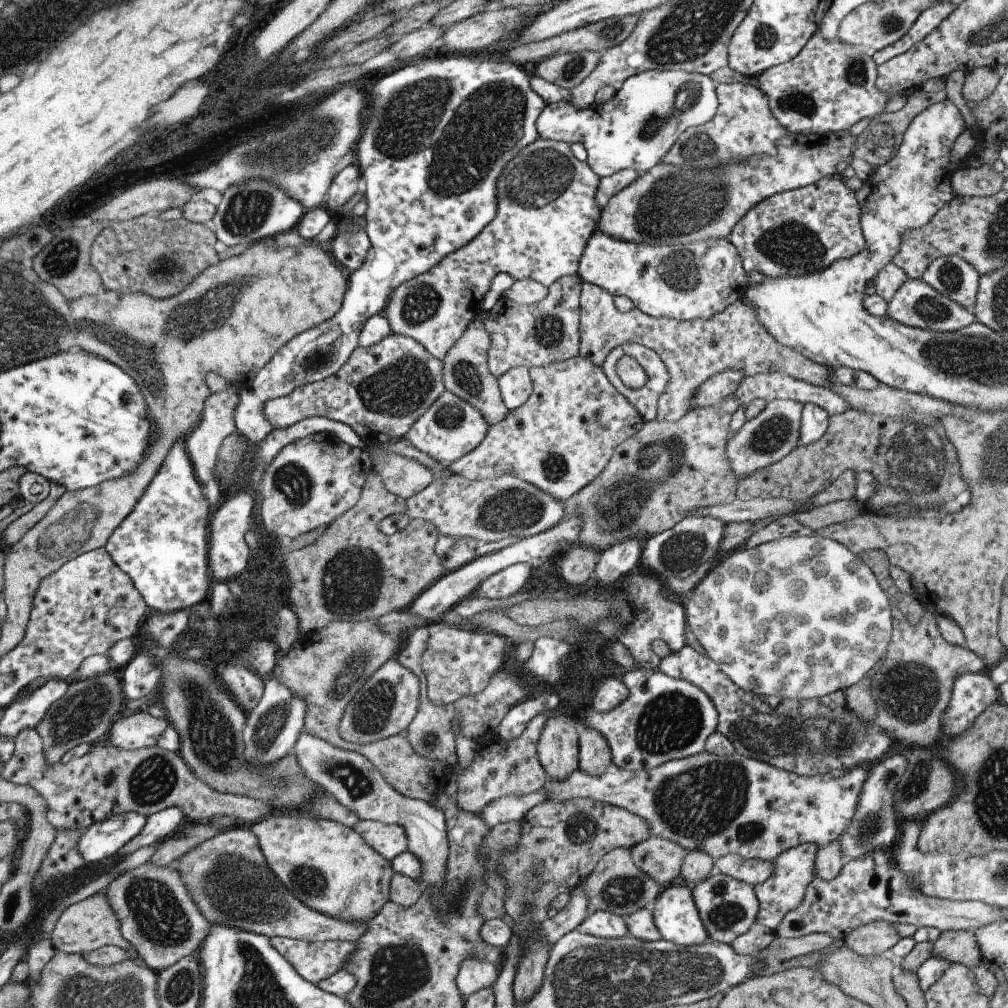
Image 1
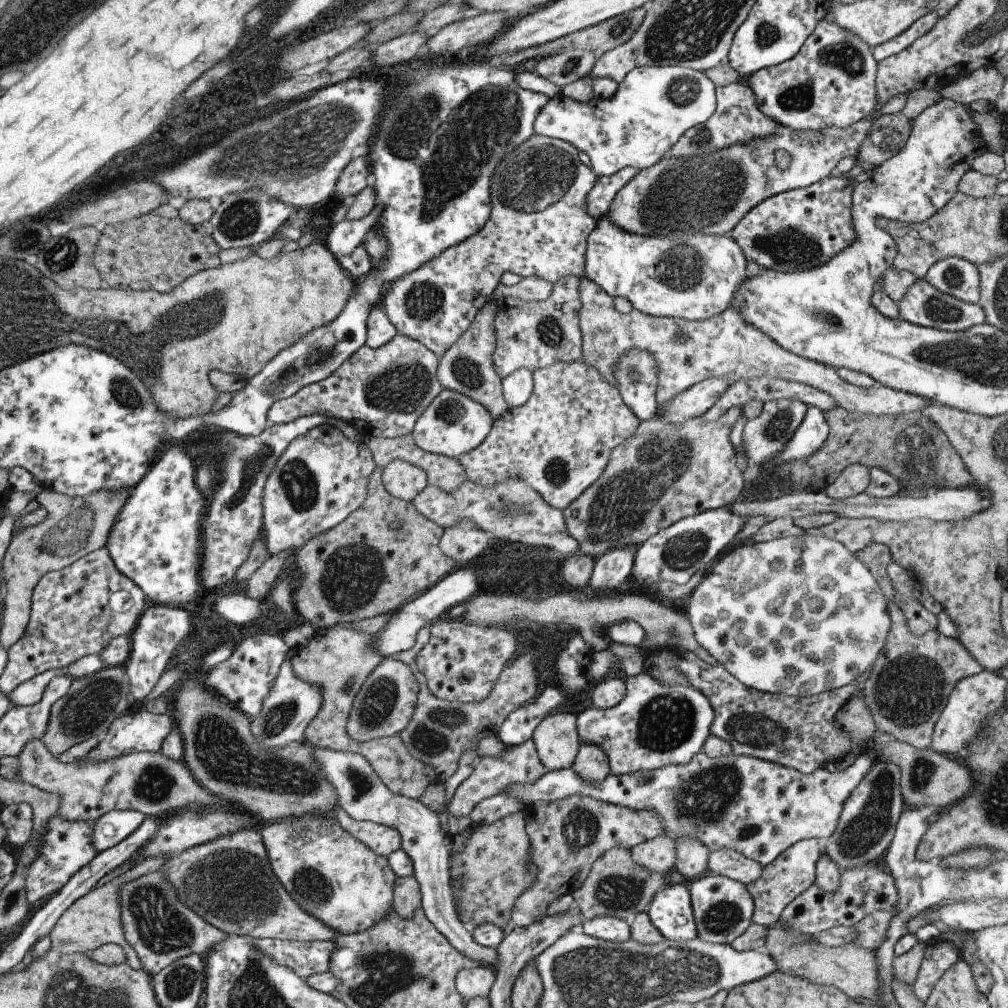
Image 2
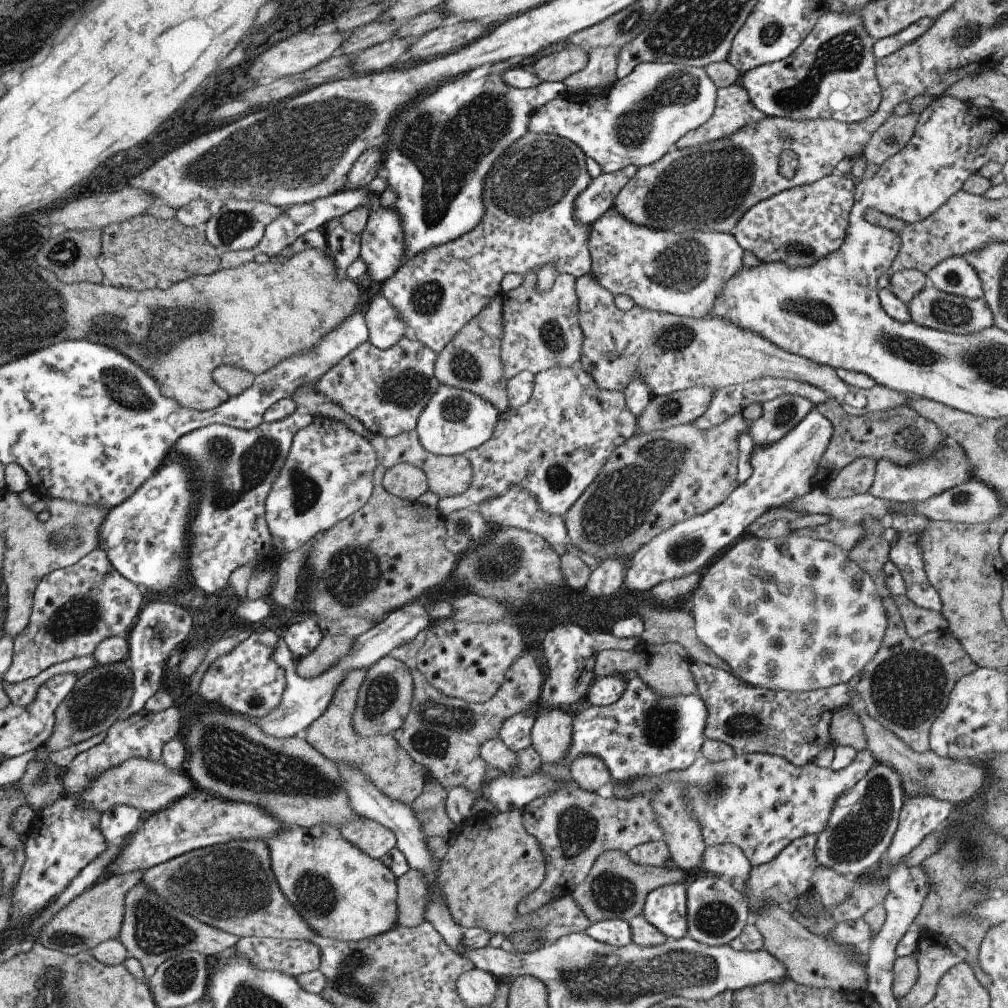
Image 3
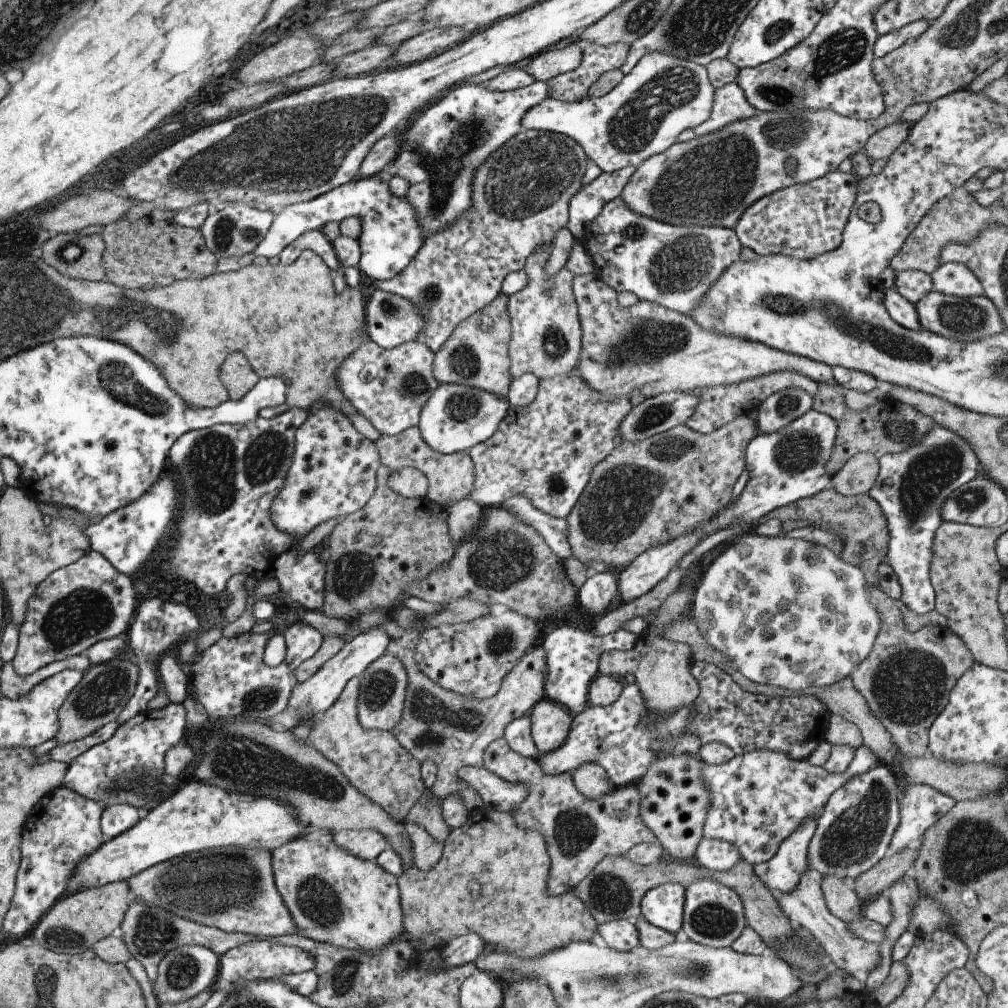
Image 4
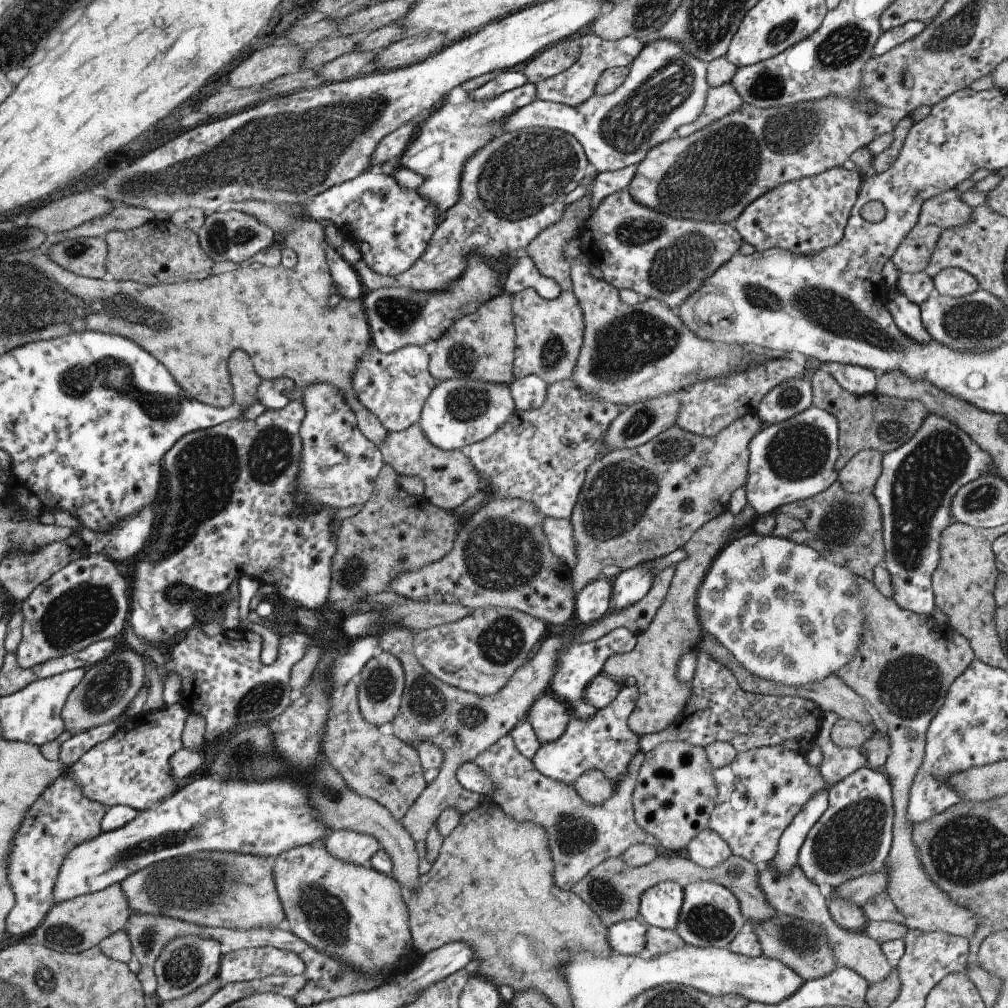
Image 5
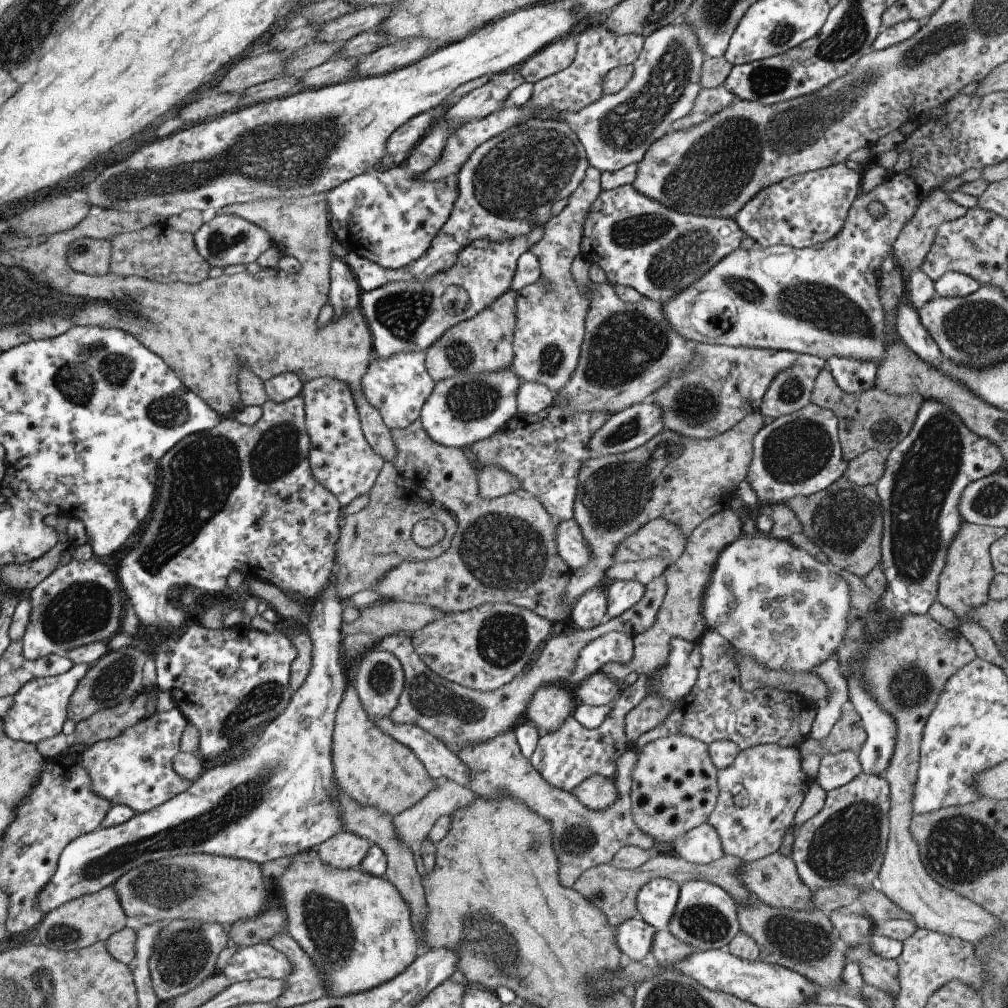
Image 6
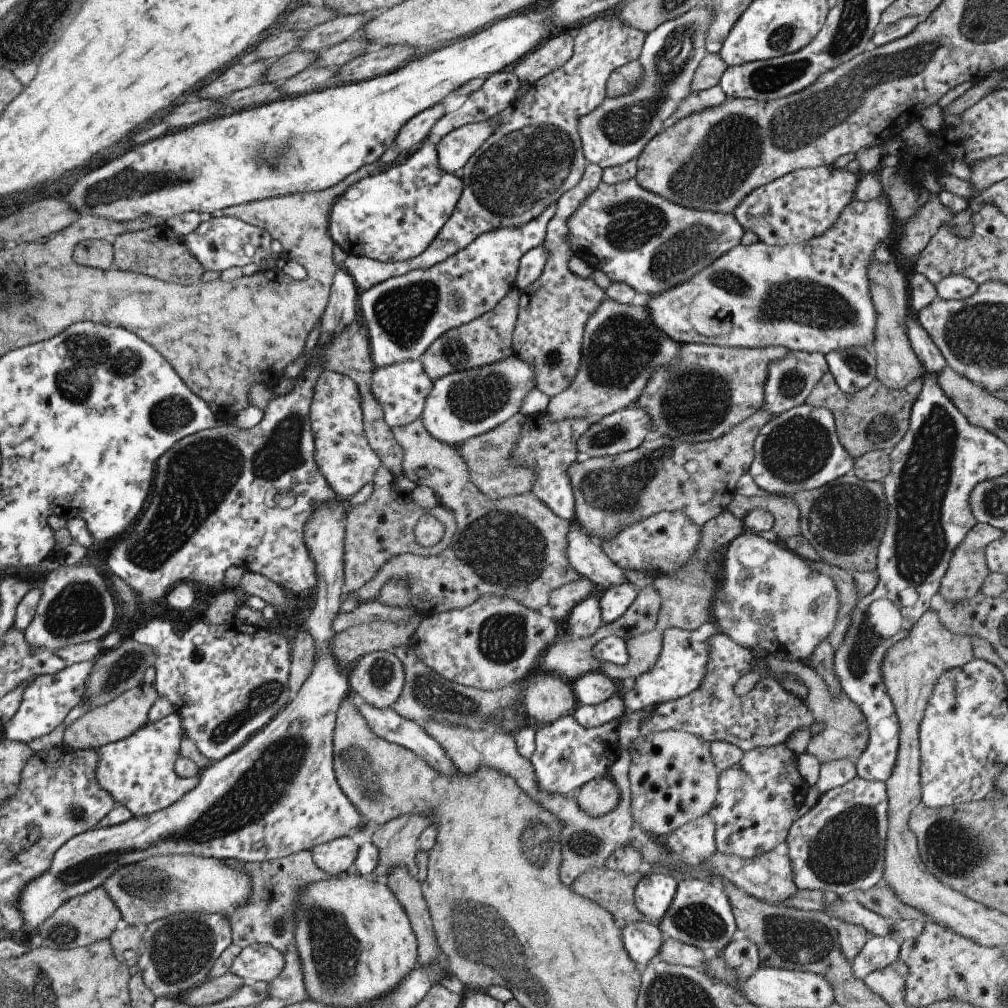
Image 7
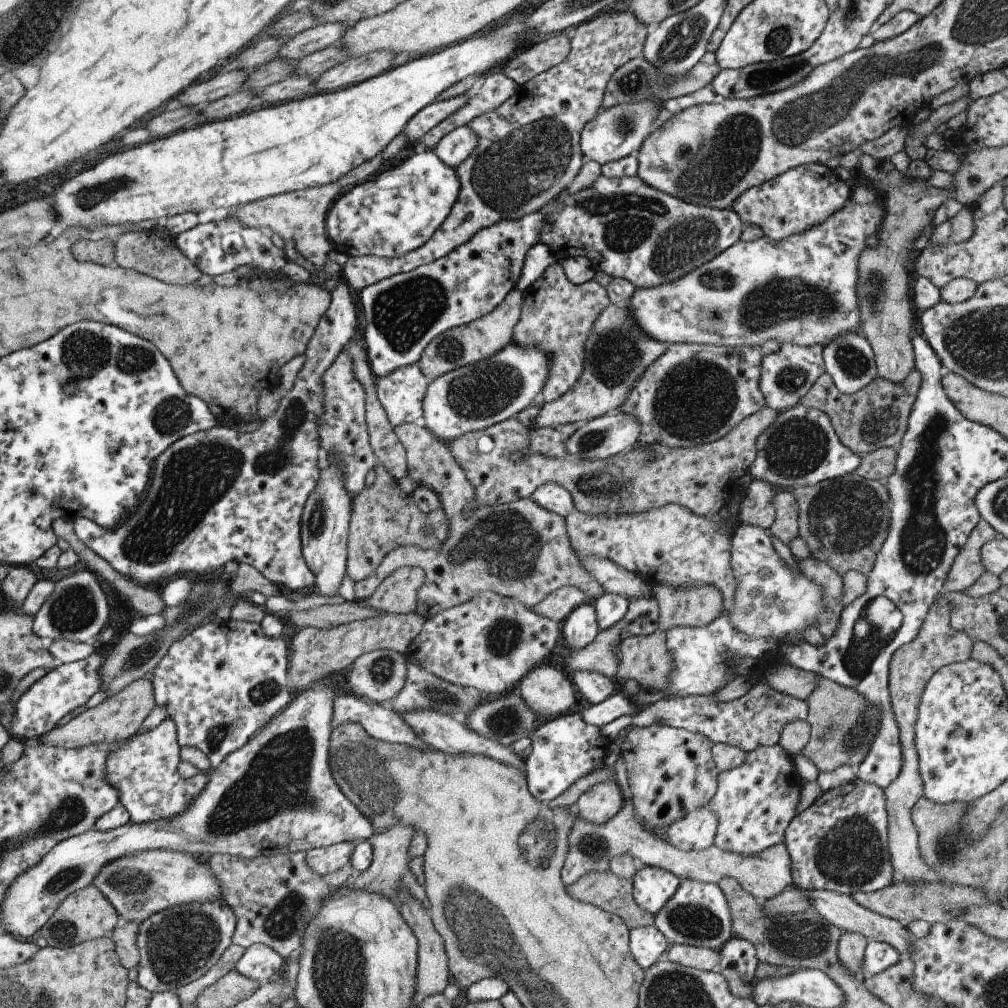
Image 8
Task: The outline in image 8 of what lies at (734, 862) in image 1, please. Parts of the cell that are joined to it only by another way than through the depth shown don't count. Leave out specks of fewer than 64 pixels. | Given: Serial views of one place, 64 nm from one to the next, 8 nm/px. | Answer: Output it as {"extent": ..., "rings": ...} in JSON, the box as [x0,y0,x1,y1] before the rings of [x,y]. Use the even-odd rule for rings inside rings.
{"extent":[666,806,718,852],"rings":[[[702,806],[684,814],[684,818],[672,822],[666,829],[668,842],[684,852],[706,850],[714,842],[718,828],[718,816],[710,806]]]}

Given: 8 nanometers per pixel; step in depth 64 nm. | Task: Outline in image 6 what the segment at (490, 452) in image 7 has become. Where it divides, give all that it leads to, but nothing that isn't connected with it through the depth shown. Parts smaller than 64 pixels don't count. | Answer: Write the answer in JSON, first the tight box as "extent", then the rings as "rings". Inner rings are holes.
{"extent":[473,460,521,500],"rings":[[[475,460],[473,462],[479,480],[479,494],[483,500],[499,499],[503,495],[521,491],[519,481],[508,475],[504,470],[497,467],[482,467],[481,465],[478,468]]]}

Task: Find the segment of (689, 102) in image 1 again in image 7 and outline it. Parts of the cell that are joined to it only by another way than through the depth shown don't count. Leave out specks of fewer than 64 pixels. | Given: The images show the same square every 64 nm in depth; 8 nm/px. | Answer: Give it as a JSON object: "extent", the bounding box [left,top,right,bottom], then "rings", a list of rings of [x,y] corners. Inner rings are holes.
{"extent":[436,3,716,174],"rings":[[[704,3],[647,33],[639,58],[642,64],[640,86],[632,94],[605,98],[598,108],[578,120],[578,134],[588,163],[602,169],[622,166],[632,158],[637,159],[647,142],[662,132],[664,122],[693,92],[692,78],[708,53],[706,32],[714,18],[716,10]],[[488,120],[464,125],[446,134],[436,146],[440,170],[459,174],[474,151],[490,138],[496,126],[496,122]]]}

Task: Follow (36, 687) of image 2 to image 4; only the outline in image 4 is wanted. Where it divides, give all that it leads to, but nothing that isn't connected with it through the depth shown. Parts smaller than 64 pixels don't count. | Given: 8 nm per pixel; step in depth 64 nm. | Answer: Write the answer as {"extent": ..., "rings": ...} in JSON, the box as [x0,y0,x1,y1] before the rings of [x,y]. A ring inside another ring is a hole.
{"extent":[1,655,92,700],"rings":[[[84,655],[74,656],[62,661],[57,661],[38,670],[34,675],[20,677],[15,674],[11,663],[3,666],[1,673],[1,688],[4,696],[11,696],[11,700],[26,697],[34,688],[44,680],[53,677],[65,669],[75,669],[86,673],[92,664]]]}

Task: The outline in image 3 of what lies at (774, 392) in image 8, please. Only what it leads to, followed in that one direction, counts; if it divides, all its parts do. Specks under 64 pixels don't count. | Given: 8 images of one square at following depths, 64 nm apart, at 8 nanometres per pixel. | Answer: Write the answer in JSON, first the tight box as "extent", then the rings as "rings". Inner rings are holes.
{"extent":[748,394,814,446],"rings":[[[782,394],[762,405],[758,420],[749,423],[748,434],[755,446],[770,446],[784,438],[802,418],[810,412],[814,404],[798,394]]]}

